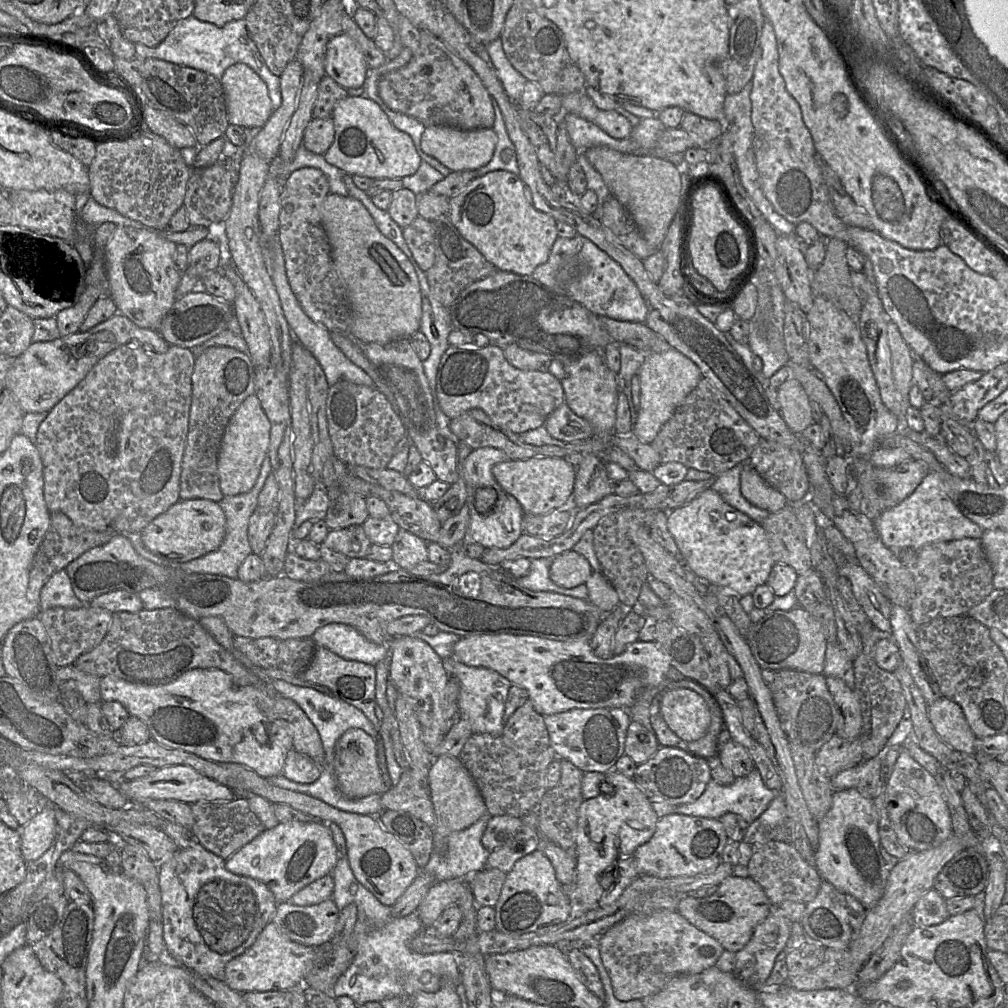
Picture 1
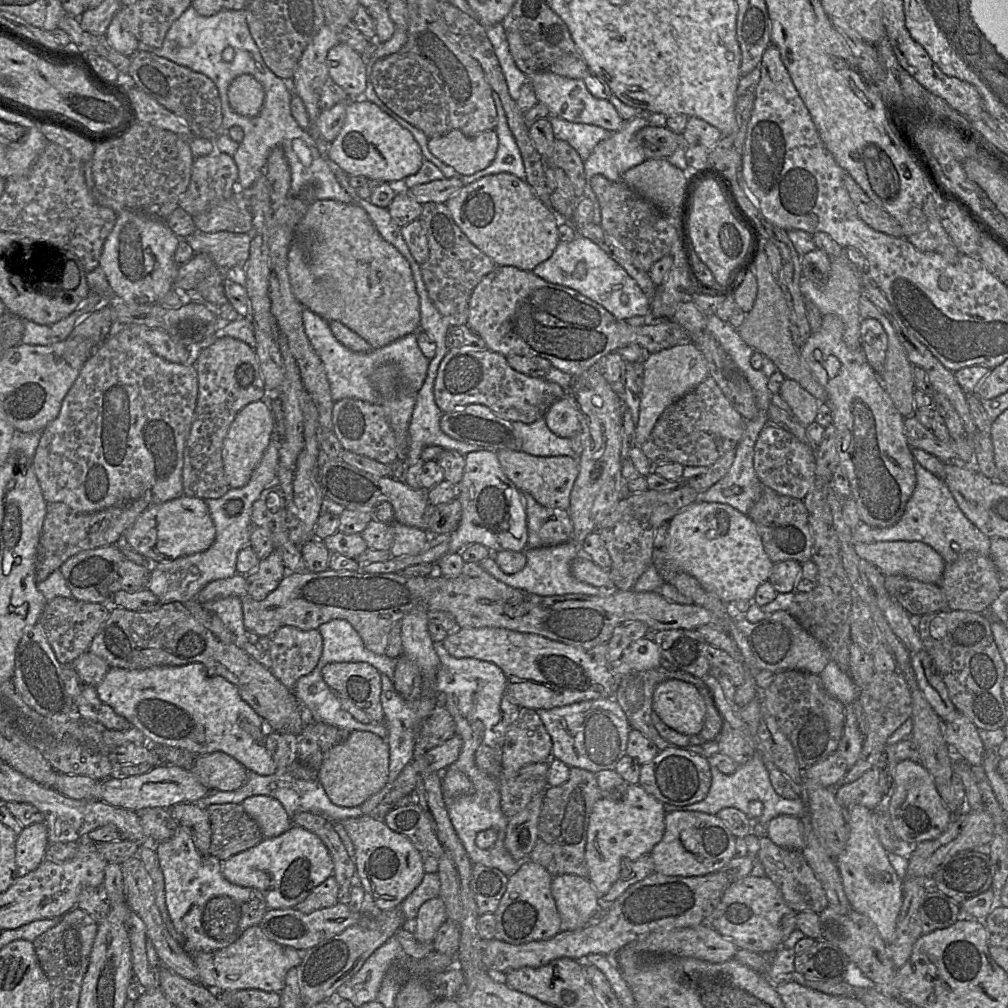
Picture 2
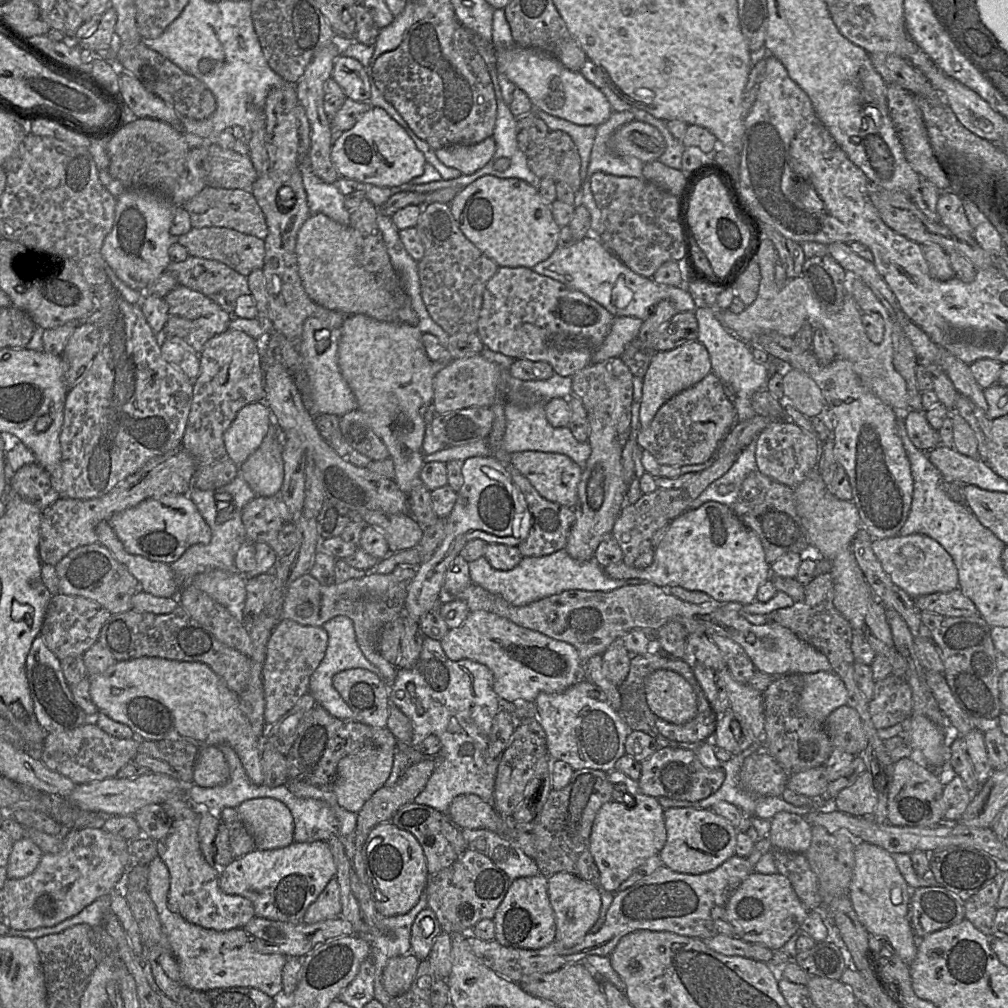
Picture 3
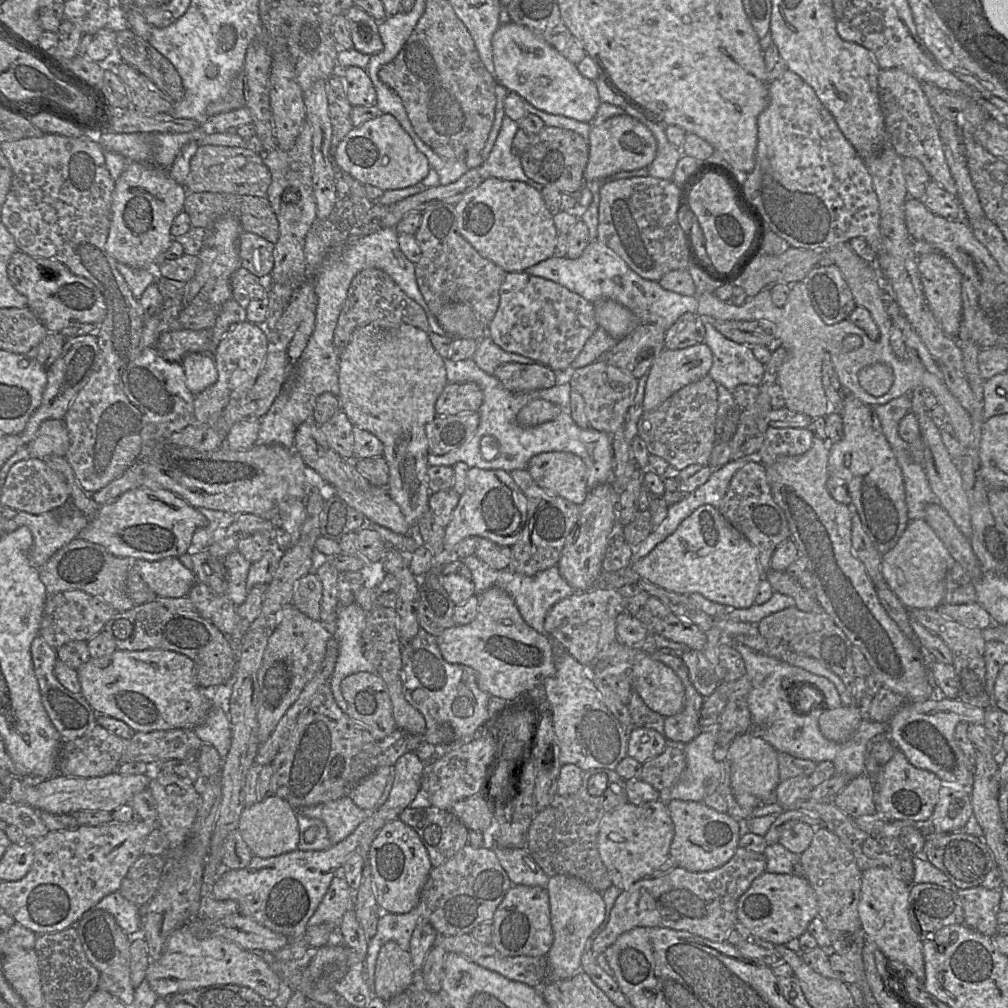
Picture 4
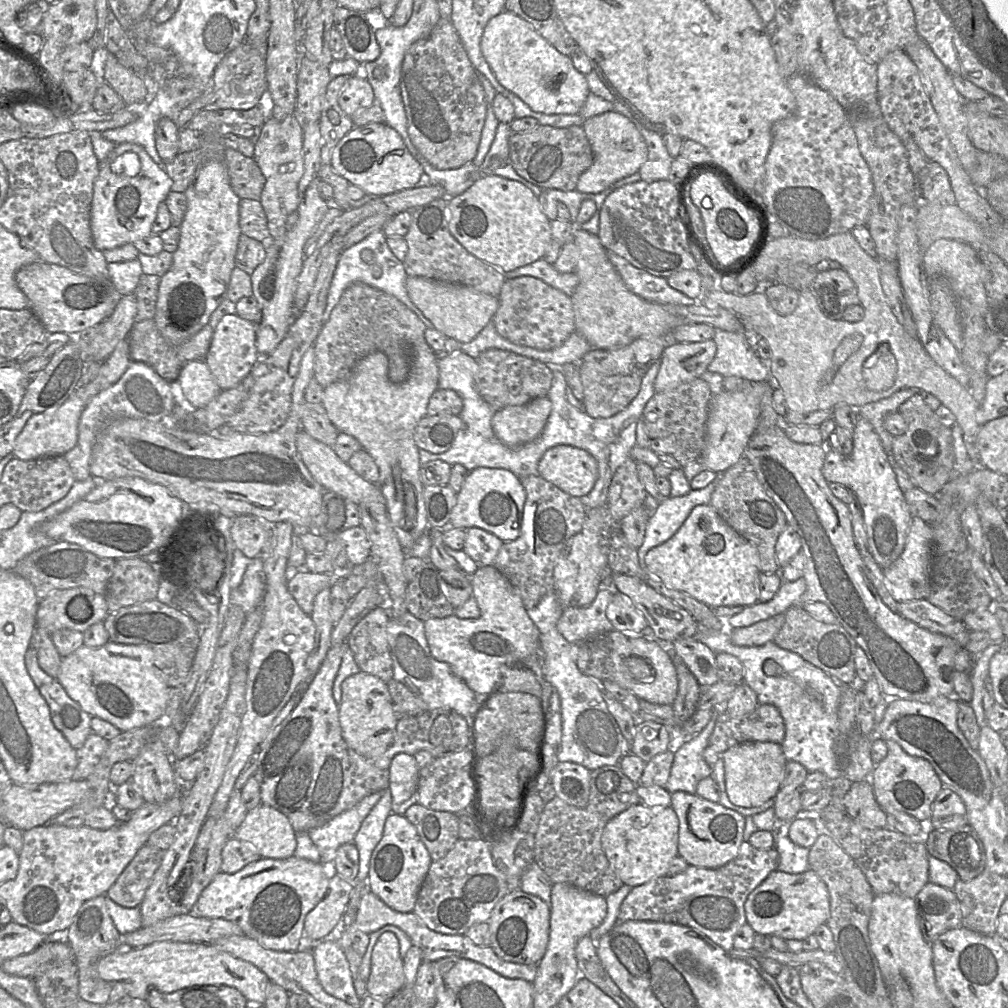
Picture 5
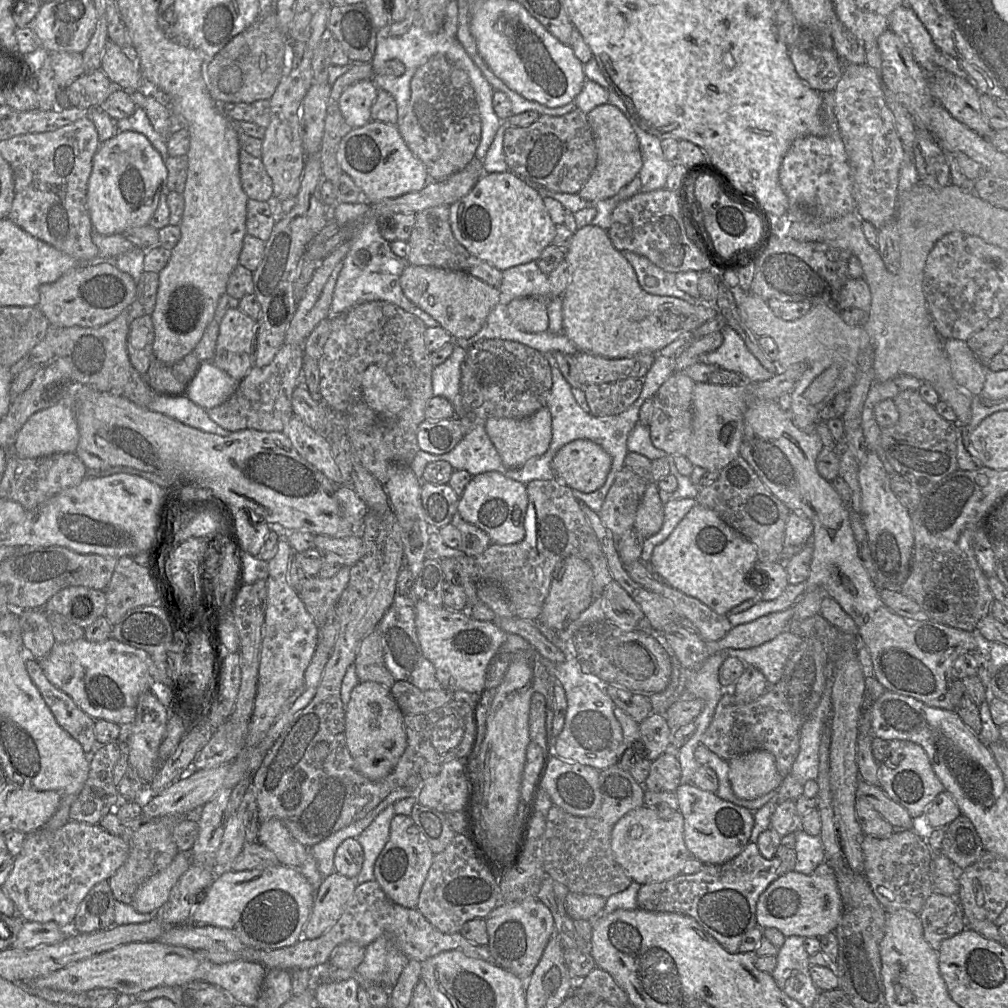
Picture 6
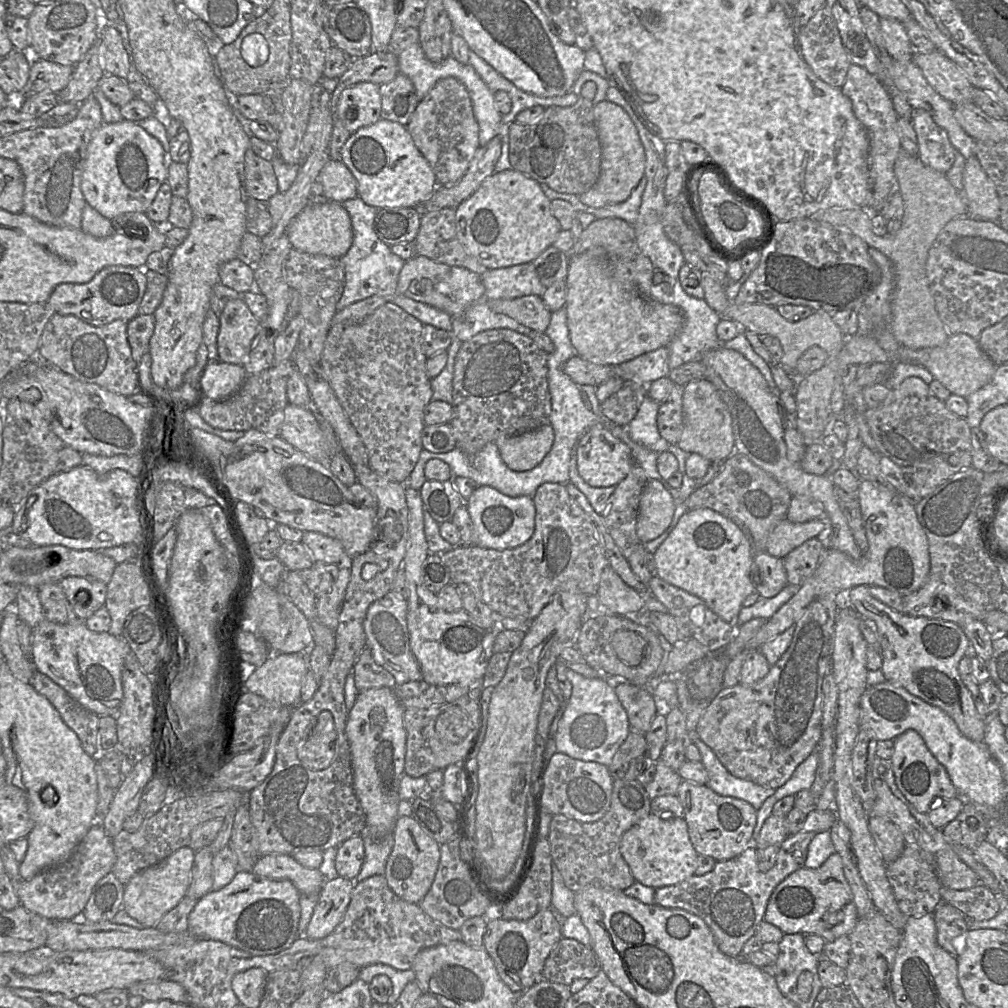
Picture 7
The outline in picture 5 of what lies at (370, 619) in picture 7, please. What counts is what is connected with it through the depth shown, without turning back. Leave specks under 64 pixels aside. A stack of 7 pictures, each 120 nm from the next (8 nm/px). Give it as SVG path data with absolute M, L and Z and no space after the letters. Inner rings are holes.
M407 611L397 618L390 618L387 637L393 662L393 679L421 698L426 703L427 710L451 709L469 720L483 697L478 696L455 676L447 663L433 657L425 635L424 622Z

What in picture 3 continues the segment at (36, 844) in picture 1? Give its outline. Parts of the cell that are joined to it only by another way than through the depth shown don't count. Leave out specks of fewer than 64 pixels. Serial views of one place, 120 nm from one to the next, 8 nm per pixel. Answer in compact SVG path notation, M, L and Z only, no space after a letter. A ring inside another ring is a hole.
M28 836L15 841L8 859L8 879L20 879L30 875L39 865L42 856L42 850Z

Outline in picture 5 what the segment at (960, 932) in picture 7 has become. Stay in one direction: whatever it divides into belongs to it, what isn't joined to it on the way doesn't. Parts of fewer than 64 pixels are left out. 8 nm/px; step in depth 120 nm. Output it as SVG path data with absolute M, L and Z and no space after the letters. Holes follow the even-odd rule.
M928 882L914 900L927 942L933 943L942 933L962 927L961 905L952 889Z

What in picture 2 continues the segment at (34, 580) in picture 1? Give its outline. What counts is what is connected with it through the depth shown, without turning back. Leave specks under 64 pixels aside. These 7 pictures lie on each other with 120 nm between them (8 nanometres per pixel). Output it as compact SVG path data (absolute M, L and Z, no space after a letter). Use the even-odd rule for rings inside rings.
M139 498L101 511L83 513L73 510L62 502L47 503L46 516L36 555L36 582L44 581L51 573L58 570L68 558L81 551L121 542L125 531L149 506L149 498Z

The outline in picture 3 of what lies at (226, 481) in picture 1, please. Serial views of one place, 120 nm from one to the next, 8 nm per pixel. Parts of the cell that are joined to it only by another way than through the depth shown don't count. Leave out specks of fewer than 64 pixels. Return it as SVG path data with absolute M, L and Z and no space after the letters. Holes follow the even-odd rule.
M264 401L241 408L224 433L224 444L233 462L240 466L261 445L274 417Z

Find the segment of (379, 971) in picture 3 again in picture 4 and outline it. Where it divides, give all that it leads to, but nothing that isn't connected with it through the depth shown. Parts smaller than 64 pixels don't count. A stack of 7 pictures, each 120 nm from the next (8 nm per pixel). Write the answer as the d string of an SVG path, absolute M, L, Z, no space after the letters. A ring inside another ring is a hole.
M416 906L405 914L382 913L376 933L368 942L365 957L367 985L373 997L377 997L375 995L374 974L381 947L388 941L395 941L402 950L409 951L413 931L420 918L420 906Z

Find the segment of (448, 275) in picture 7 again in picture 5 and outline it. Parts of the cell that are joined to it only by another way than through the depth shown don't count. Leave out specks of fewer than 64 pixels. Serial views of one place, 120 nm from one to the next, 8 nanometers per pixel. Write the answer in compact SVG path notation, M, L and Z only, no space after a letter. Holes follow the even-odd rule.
M408 276L406 288L412 302L431 321L433 327L459 343L472 341L493 319L499 299L473 287L438 281L419 276Z

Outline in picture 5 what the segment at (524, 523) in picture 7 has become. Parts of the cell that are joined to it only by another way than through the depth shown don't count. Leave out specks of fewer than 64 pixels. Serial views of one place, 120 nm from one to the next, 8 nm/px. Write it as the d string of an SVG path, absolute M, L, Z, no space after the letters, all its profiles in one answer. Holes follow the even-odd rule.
M478 467L469 471L451 514L449 525L467 529L478 527L494 534L503 542L512 542L520 535L525 504L525 491L519 477L502 468Z

